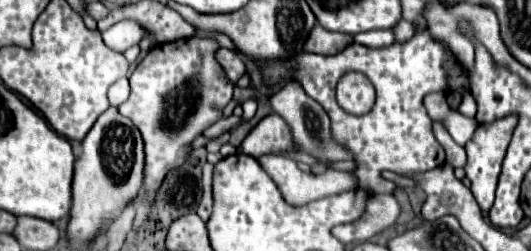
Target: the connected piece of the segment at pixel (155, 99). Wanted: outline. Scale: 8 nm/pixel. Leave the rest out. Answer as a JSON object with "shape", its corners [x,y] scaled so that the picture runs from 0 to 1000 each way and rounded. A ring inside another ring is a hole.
{"shape":[[[362,143],[362,151],[354,151],[354,159],[328,159],[328,167],[313,167],[313,175],[298,175],[298,183],[290,183],[279,215],[275,215],[275,231],[260,255],[260,271],[249,287],[249,303],[245,303],[245,351],[249,351],[249,367],[245,367],[245,390],[222,430],[226,438],[226,454],[230,462],[237,462],[237,470],[245,470],[249,486],[252,486],[252,502],[264,518],[264,534],[267,534],[267,550],[271,550],[271,614],[275,614],[275,661],[271,661],[271,789],[264,789],[264,797],[256,797],[256,813],[252,813],[252,829],[256,829],[256,869],[252,869],[252,924],[260,924],[264,916],[264,900],[271,900],[275,892],[275,876],[279,876],[279,845],[282,845],[282,821],[290,813],[290,789],[294,789],[294,765],[298,765],[298,749],[301,749],[301,733],[305,733],[305,717],[309,717],[309,701],[313,701],[313,685],[320,685],[324,669],[335,669],[339,653],[347,653],[347,637],[354,637],[354,622],[358,622],[358,606],[362,606],[362,566],[365,566],[365,550],[373,550],[388,510],[395,510],[403,486],[411,486],[414,470],[418,470],[418,438],[426,430],[426,414],[437,398],[437,359],[441,359],[441,335],[422,303],[422,271],[414,271],[414,255],[411,255],[411,239],[407,239],[407,207],[411,207],[411,191],[414,191],[414,175],[403,159],[403,151],[377,151],[377,143]],[[354,327],[354,343],[362,351],[362,422],[358,422],[358,446],[354,446],[354,462],[350,462],[350,494],[339,510],[339,518],[324,518],[324,502],[320,502],[320,486],[328,494],[328,502],[339,502],[339,478],[347,470],[347,398],[350,390],[358,390],[358,351],[354,343],[347,343]]]}

